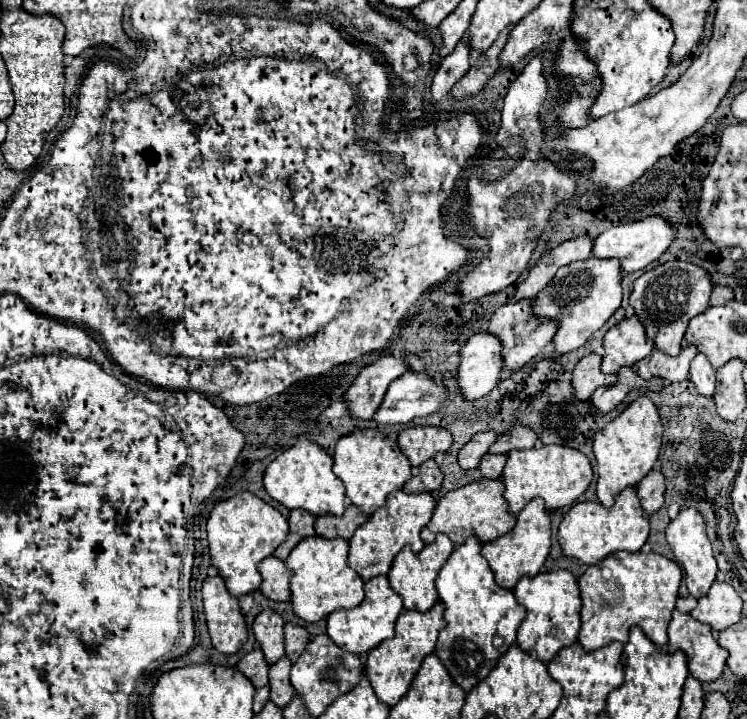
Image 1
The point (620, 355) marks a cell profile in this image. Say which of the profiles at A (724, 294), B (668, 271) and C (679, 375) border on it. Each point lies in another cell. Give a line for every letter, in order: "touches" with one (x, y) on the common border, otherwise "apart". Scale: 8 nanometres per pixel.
A: apart
B: touches (645, 330)
C: touches (644, 358)

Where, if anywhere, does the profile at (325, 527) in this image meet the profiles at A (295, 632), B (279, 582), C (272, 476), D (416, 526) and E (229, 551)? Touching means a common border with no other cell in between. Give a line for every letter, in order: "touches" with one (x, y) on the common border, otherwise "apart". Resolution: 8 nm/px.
A: apart
B: apart
C: touches (332, 514)
D: touches (357, 528)
E: apart

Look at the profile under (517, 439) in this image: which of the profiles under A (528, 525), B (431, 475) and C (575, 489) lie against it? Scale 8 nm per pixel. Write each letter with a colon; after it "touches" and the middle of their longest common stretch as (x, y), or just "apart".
A: apart
B: apart
C: touches (522, 449)

